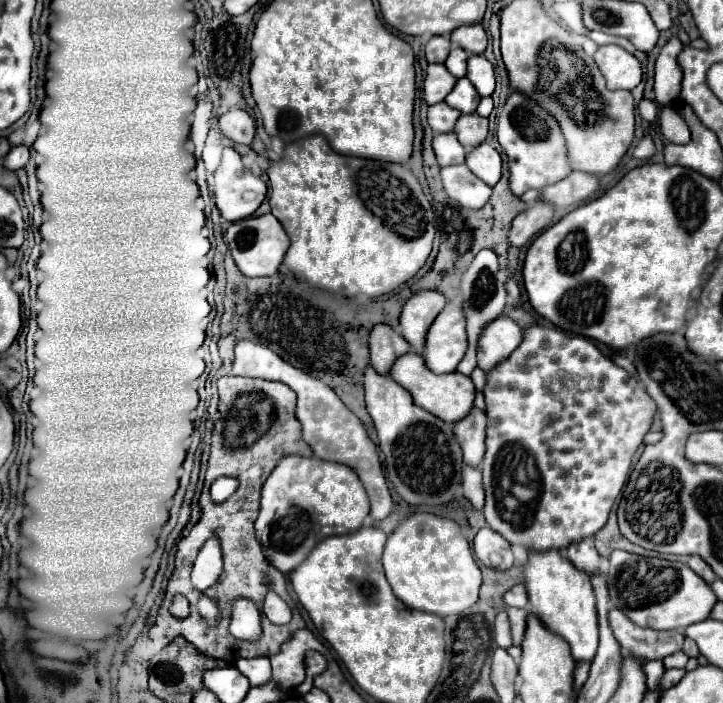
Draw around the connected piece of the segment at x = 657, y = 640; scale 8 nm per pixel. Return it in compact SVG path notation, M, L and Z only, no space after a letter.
M613 608L607 614L613 636L621 644L621 650L629 652L641 664L651 660L663 660L669 654L675 654L683 646L683 634L677 630L651 630L633 624L621 610Z

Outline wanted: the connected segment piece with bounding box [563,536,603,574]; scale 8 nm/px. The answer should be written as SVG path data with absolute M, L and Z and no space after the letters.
M587 536L585 540L579 540L577 544L571 544L563 552L579 570L583 570L587 574L595 574L597 570L603 570L601 558L599 558L599 554L593 546L593 536Z

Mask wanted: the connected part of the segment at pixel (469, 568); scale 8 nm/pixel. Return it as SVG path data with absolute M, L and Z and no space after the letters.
M427 512L409 516L387 538L383 568L393 594L411 610L449 616L463 612L477 602L481 570L473 560L469 542L461 534L459 524L449 518Z

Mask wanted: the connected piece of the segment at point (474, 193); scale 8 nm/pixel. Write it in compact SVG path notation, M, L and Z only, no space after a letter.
M465 164L441 168L441 180L447 196L465 208L481 208L491 196L491 186L485 186Z

